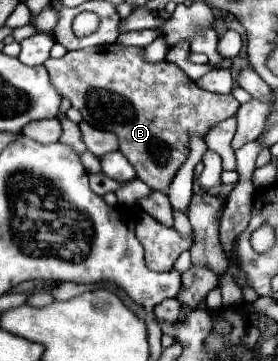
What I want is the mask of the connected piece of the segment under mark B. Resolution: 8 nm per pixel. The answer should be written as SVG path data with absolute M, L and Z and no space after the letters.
M122 44L92 46L92 48L68 52L60 60L48 58L44 66L50 74L52 84L60 90L60 94L68 98L72 106L82 112L88 124L114 132L120 142L120 152L134 166L136 176L144 184L148 184L152 190L162 192L162 194L168 192L172 178L176 176L178 168L188 158L190 136L196 134L204 138L212 126L234 116L240 106L232 94L214 94L214 92L198 88L194 80L186 78L186 74L178 70L178 66L166 60L146 62L140 46L122 46Z

